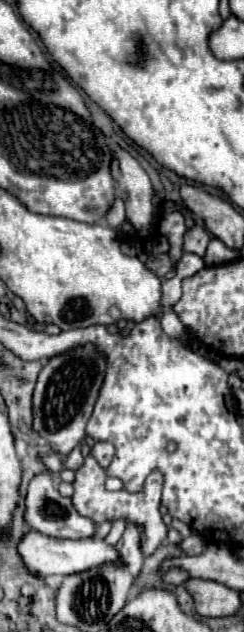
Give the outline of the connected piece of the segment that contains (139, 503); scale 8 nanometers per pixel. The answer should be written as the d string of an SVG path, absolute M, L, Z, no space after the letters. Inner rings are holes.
M89 455L85 457L85 463L75 471L75 495L73 495L73 507L77 509L79 515L83 517L91 517L97 525L103 523L105 519L119 519L119 517L125 517L129 519L129 523L135 523L141 533L145 535L145 539L141 541L141 549L145 555L151 555L161 543L163 539L167 537L167 525L163 523L161 519L161 513L159 513L159 507L161 507L161 489L163 489L163 473L161 471L153 471L147 481L145 481L145 487L141 493L129 493L129 491L107 491L105 489L105 469L99 467L99 463Z

